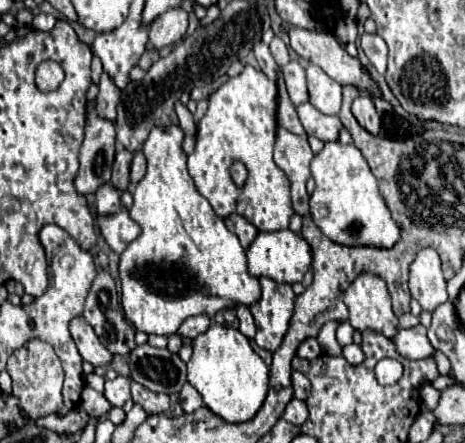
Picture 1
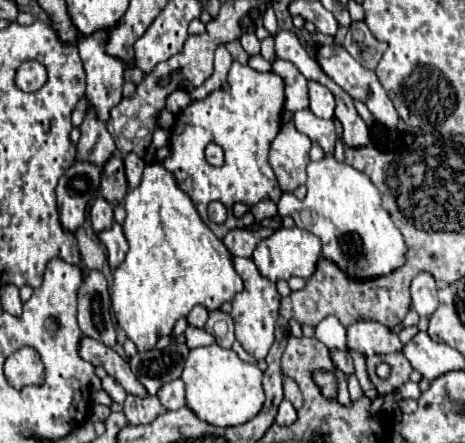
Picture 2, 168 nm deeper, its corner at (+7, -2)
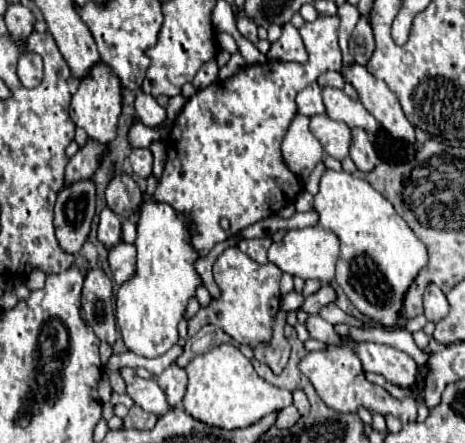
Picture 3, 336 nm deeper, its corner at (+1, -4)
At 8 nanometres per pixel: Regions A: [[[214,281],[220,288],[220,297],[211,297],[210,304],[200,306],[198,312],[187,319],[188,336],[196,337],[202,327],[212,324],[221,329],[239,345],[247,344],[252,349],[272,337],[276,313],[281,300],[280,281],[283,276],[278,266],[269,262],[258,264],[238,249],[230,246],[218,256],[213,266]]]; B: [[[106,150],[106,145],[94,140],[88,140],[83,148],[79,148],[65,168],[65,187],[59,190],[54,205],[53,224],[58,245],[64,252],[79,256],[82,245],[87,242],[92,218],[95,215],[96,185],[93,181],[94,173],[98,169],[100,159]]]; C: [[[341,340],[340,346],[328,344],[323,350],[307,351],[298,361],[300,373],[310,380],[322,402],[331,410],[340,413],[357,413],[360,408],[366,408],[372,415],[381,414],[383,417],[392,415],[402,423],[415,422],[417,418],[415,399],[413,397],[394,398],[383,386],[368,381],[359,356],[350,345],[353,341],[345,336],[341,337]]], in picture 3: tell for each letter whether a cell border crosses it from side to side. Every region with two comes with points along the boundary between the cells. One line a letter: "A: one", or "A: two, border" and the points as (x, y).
A: one
B: two, border (92, 179), (80, 179), (65, 186)
C: one

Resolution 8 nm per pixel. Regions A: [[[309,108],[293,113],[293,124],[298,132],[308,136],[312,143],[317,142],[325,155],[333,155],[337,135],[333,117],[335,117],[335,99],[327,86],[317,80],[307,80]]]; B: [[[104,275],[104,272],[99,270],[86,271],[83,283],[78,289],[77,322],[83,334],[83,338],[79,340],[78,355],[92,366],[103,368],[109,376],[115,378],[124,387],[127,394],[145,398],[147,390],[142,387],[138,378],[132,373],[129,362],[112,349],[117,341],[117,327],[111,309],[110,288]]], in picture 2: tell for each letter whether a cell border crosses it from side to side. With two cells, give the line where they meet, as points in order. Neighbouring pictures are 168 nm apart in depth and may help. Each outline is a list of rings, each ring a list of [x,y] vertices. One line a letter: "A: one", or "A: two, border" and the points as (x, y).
A: two, border (309, 108), (319, 117), (332, 119)
B: two, border (83, 336), (87, 335), (97, 339), (111, 348)

